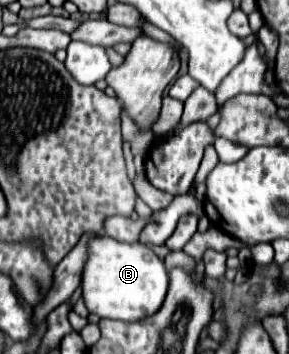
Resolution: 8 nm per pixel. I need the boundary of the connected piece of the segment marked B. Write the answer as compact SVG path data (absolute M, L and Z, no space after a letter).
M107 235L91 237L87 243L87 261L81 271L81 291L89 313L101 319L137 321L153 315L167 295L167 269L163 261L141 243L121 243Z

